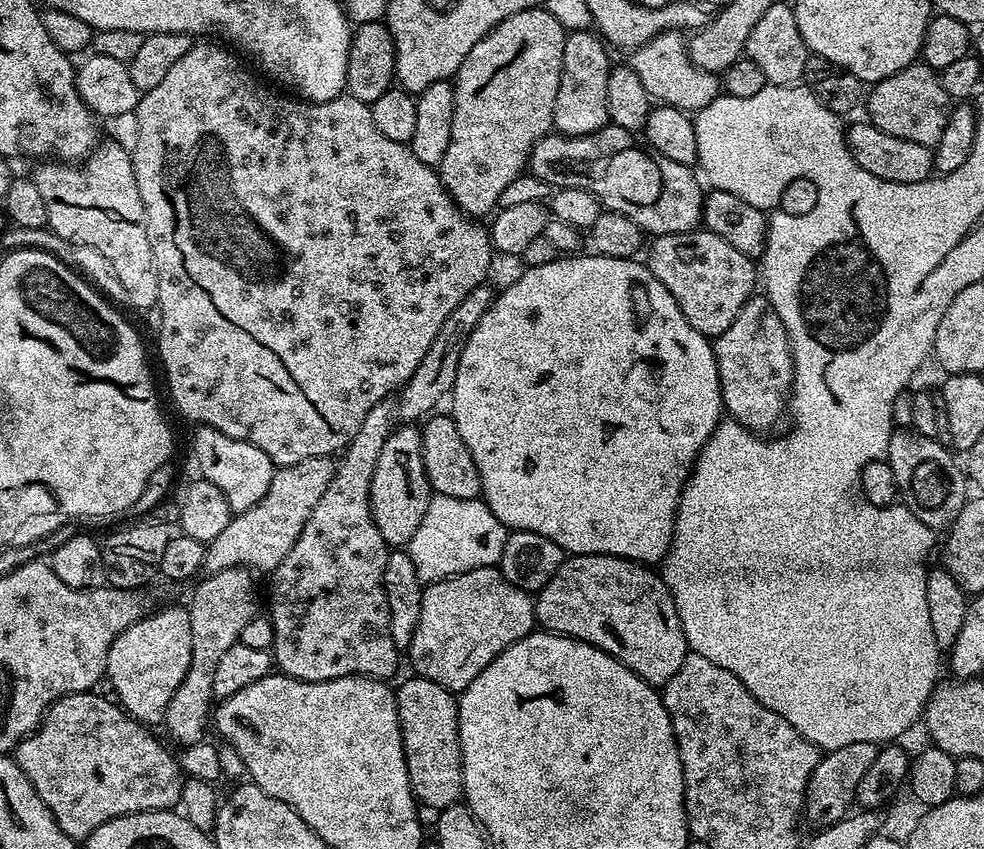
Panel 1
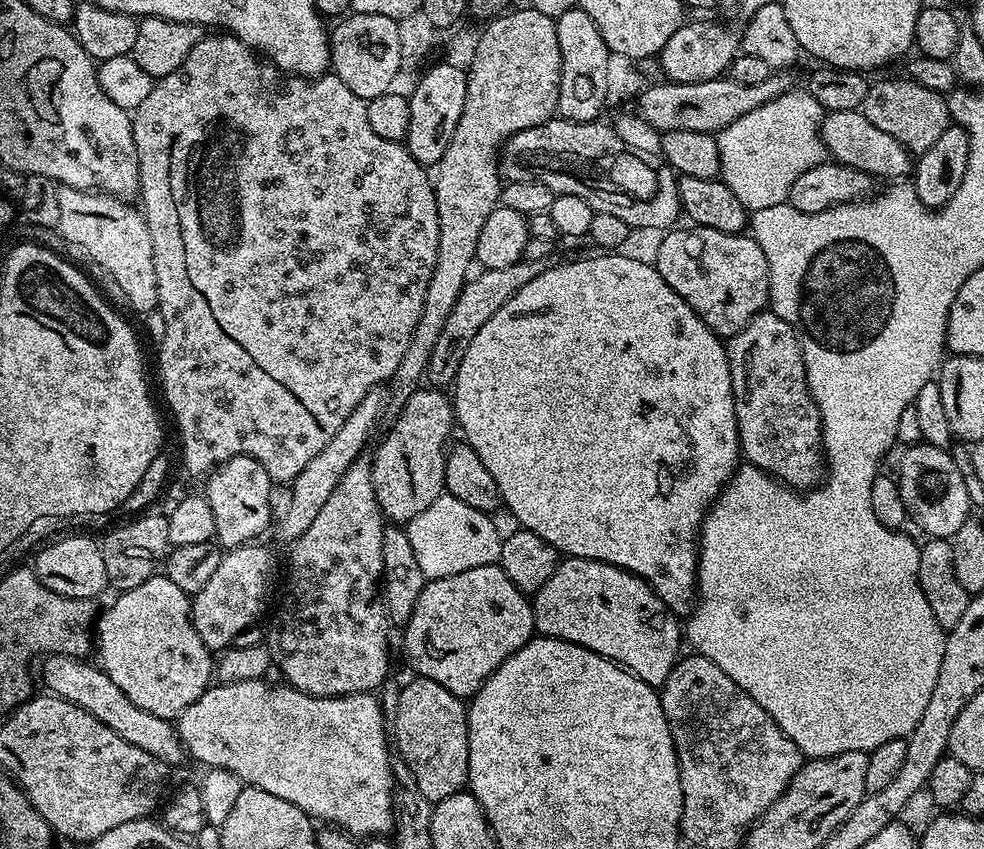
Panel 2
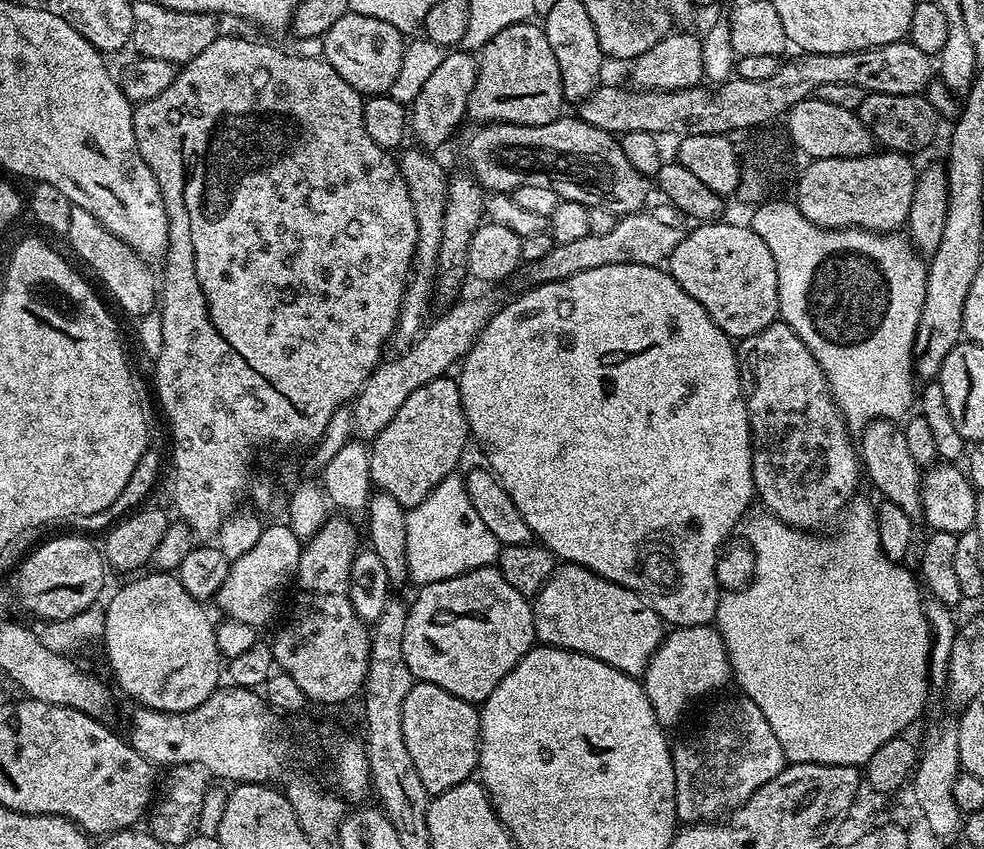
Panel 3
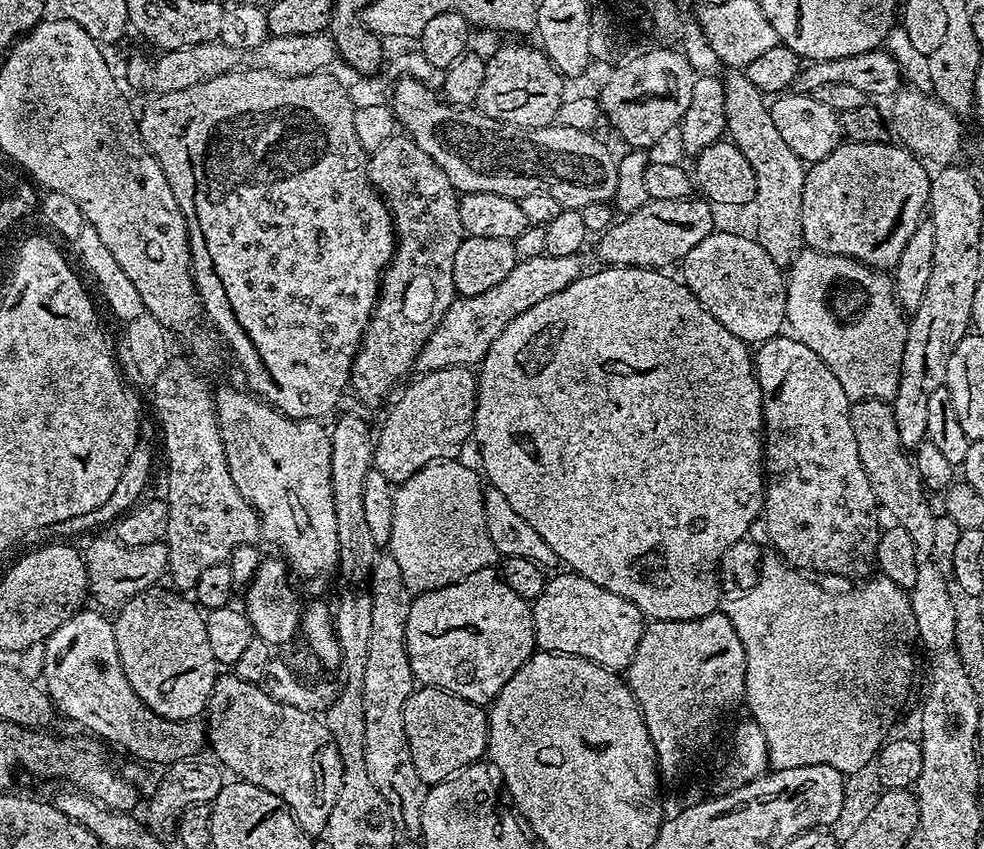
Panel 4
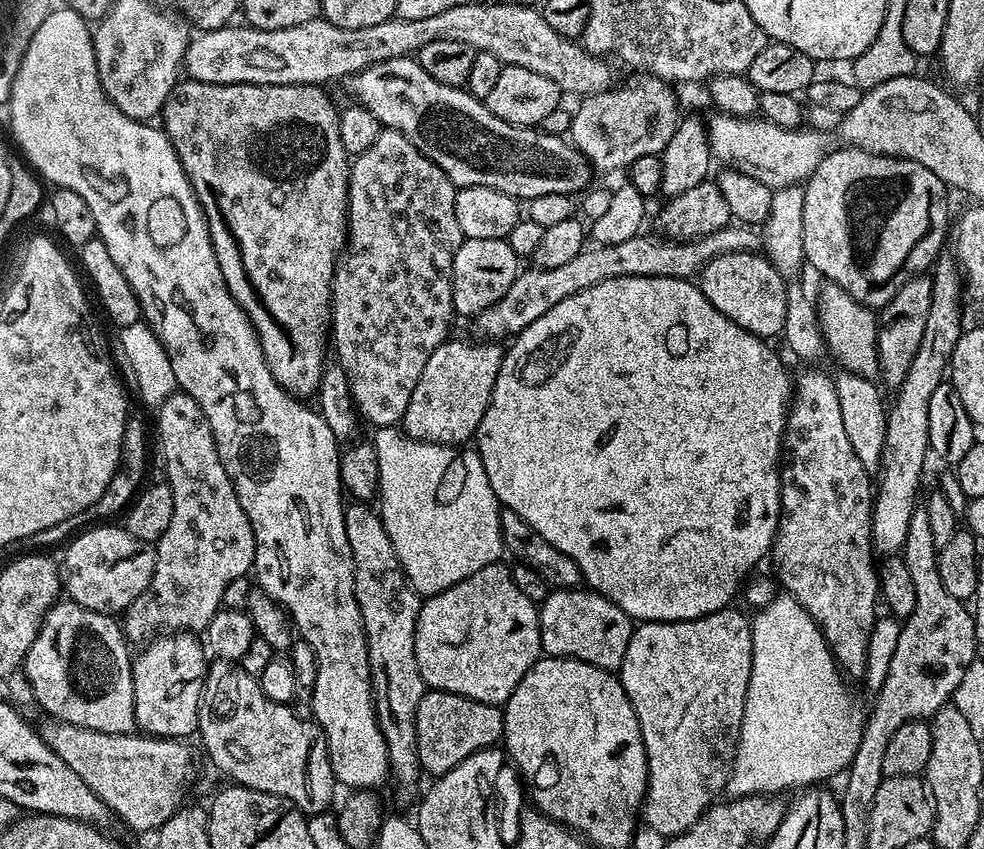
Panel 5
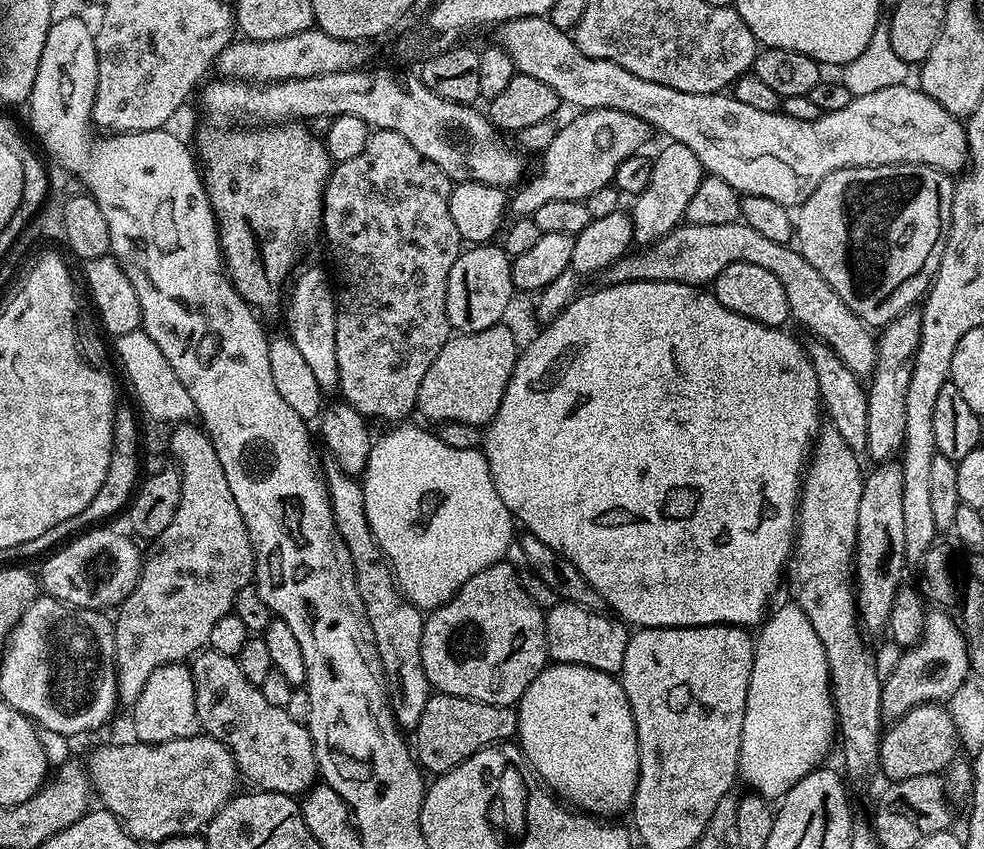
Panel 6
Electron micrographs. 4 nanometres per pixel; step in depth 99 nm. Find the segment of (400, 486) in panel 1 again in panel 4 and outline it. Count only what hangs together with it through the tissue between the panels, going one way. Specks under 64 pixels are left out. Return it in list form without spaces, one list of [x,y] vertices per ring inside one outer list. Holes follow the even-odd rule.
[[[471,367],[443,368],[433,372],[425,372],[415,377],[417,380],[401,394],[396,405],[384,420],[384,425],[378,428],[375,437],[376,451],[372,453],[372,463],[375,471],[386,474],[392,485],[404,484],[418,470],[437,460],[455,460],[461,455],[467,440],[473,439],[474,418],[476,417],[476,389],[478,376]]]

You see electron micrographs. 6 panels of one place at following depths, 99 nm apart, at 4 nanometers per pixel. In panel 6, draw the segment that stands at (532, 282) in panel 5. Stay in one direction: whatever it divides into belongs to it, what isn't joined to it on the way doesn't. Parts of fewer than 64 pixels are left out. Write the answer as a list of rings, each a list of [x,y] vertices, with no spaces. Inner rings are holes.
[[[743,222],[722,226],[702,226],[701,224],[681,223],[674,231],[668,232],[661,240],[655,241],[643,250],[625,254],[614,261],[606,270],[608,284],[625,284],[627,280],[661,280],[697,286],[711,285],[734,262],[750,262],[770,270],[786,290],[786,302],[793,321],[797,320],[810,337],[828,344],[834,354],[845,363],[859,378],[871,377],[876,365],[876,336],[873,329],[838,298],[838,294],[806,262],[806,258],[795,247],[779,244],[771,238],[758,234],[754,226]]]

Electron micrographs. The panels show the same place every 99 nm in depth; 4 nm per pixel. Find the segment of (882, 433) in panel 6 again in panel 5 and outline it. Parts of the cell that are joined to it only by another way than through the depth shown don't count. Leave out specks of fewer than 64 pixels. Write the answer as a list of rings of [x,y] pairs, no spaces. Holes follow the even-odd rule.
[[[917,274],[890,298],[885,308],[879,309],[878,323],[876,325],[876,349],[880,363],[879,379],[884,379],[884,384],[889,390],[899,388],[900,383],[910,374],[910,362],[914,362],[914,354],[918,354],[918,346],[922,346],[922,333],[926,330],[926,314],[930,314],[930,294],[932,293],[932,278],[928,274]]]

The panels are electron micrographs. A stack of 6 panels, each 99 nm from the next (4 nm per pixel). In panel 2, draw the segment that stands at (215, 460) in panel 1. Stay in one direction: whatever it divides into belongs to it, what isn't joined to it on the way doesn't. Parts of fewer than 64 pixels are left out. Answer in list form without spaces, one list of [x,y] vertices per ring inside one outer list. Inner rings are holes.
[[[235,456],[229,460],[224,460],[221,464],[217,464],[211,472],[207,473],[206,481],[208,480],[208,492],[206,491],[206,498],[210,502],[210,510],[214,510],[214,522],[216,523],[216,535],[215,539],[219,541],[225,549],[232,549],[242,547],[244,545],[251,545],[253,542],[259,541],[260,535],[267,530],[268,527],[273,527],[274,516],[272,520],[272,488],[274,488],[274,482],[270,478],[270,474],[266,474],[266,466],[262,466],[262,462],[258,462],[254,458],[249,456]]]

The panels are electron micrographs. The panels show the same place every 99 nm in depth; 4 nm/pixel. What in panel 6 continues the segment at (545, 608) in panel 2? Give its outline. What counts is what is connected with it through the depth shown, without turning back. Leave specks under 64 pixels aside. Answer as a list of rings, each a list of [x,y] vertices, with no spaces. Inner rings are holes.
[[[558,602],[553,608],[547,609],[544,629],[548,635],[549,661],[557,664],[581,664],[594,670],[619,673],[630,632],[619,619],[604,615],[603,611],[592,612],[588,608],[567,602]]]

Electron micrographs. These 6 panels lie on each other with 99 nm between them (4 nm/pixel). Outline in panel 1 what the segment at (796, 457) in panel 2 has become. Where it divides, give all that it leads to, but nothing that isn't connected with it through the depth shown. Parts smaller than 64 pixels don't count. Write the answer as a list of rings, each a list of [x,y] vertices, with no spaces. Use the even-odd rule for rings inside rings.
[[[754,294],[746,302],[746,306],[742,306],[742,310],[738,314],[738,318],[734,318],[734,322],[730,322],[730,326],[720,336],[715,337],[712,345],[714,354],[716,355],[716,365],[718,366],[718,378],[720,379],[720,393],[724,399],[724,408],[727,413],[738,421],[742,426],[746,426],[750,431],[757,434],[768,434],[772,427],[779,422],[780,419],[785,419],[786,409],[790,404],[792,394],[792,351],[790,350],[790,342],[786,334],[786,326],[782,326],[782,318],[778,318],[776,307],[768,301],[767,295]]]

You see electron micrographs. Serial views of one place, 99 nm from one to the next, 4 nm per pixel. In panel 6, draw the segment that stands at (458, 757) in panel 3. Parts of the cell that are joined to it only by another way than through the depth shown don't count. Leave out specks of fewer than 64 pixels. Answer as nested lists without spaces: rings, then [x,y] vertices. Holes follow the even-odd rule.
[[[432,694],[429,695],[426,710],[422,710],[422,718],[414,730],[414,756],[425,773],[439,774],[450,771],[475,752],[511,741],[515,734],[515,707]]]

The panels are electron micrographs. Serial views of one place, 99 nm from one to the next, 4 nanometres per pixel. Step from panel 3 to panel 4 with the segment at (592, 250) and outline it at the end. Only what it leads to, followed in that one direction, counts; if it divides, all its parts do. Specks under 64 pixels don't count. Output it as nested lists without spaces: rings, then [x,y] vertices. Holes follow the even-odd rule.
[[[688,196],[682,198],[666,198],[665,200],[649,200],[638,210],[621,215],[605,232],[599,233],[596,244],[596,256],[604,266],[617,268],[655,268],[671,269],[671,264],[679,265],[714,230],[714,219],[711,218],[711,203],[707,199],[692,200]]]

